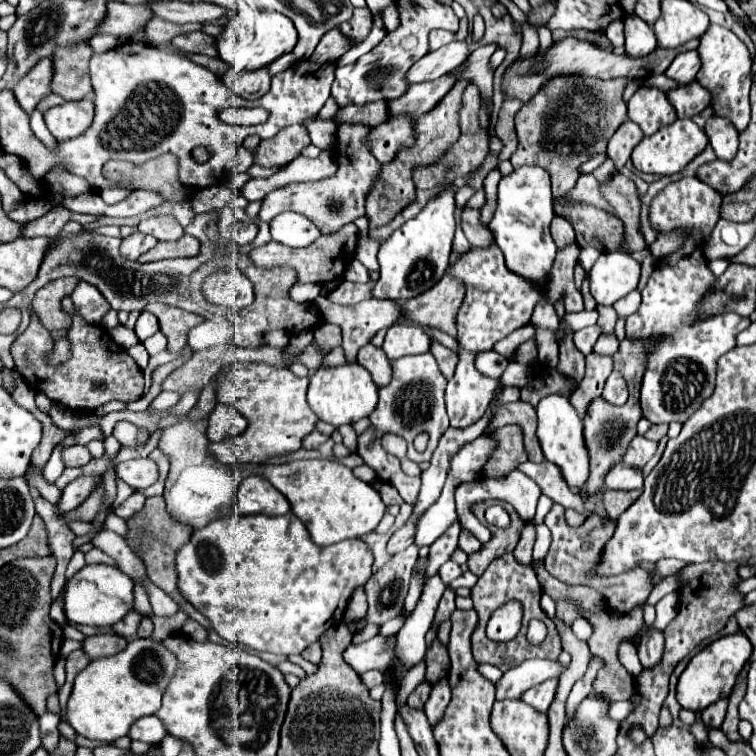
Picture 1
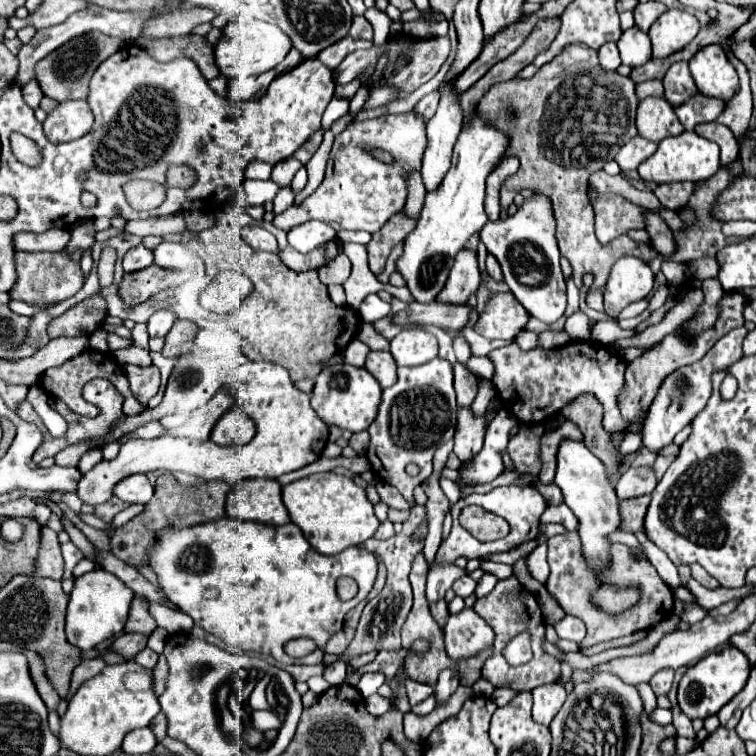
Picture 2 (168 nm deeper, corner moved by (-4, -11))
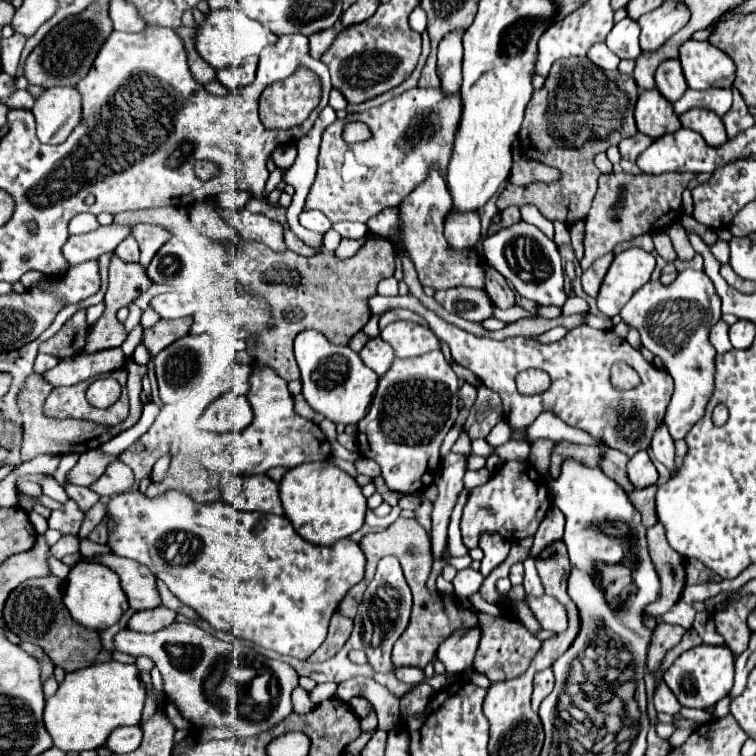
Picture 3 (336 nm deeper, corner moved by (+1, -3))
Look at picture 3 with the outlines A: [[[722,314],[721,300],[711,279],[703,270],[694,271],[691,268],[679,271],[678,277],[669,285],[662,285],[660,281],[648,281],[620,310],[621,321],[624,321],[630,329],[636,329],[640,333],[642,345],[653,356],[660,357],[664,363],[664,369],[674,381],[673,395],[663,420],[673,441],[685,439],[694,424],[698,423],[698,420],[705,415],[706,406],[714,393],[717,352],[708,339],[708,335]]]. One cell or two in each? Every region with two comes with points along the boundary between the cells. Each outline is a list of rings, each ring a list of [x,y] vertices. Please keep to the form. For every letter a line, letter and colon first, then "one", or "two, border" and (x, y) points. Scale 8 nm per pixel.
A: one

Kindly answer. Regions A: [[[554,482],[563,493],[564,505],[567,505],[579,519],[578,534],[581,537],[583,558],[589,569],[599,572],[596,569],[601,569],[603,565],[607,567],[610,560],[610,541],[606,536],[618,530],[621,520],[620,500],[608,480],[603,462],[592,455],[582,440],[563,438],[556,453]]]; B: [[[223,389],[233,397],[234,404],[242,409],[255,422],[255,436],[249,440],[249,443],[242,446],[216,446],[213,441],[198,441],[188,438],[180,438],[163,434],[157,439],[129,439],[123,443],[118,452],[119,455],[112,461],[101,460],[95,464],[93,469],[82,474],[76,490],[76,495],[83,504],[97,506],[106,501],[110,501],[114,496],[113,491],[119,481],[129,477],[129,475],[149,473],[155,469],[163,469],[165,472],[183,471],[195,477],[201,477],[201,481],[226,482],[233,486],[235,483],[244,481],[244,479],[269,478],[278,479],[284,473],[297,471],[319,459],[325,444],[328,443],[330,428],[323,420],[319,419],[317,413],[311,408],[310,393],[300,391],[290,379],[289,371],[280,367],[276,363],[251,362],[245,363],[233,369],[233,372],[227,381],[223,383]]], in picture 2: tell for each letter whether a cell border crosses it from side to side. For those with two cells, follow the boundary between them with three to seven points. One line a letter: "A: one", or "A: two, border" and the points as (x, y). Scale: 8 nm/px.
A: one
B: one

